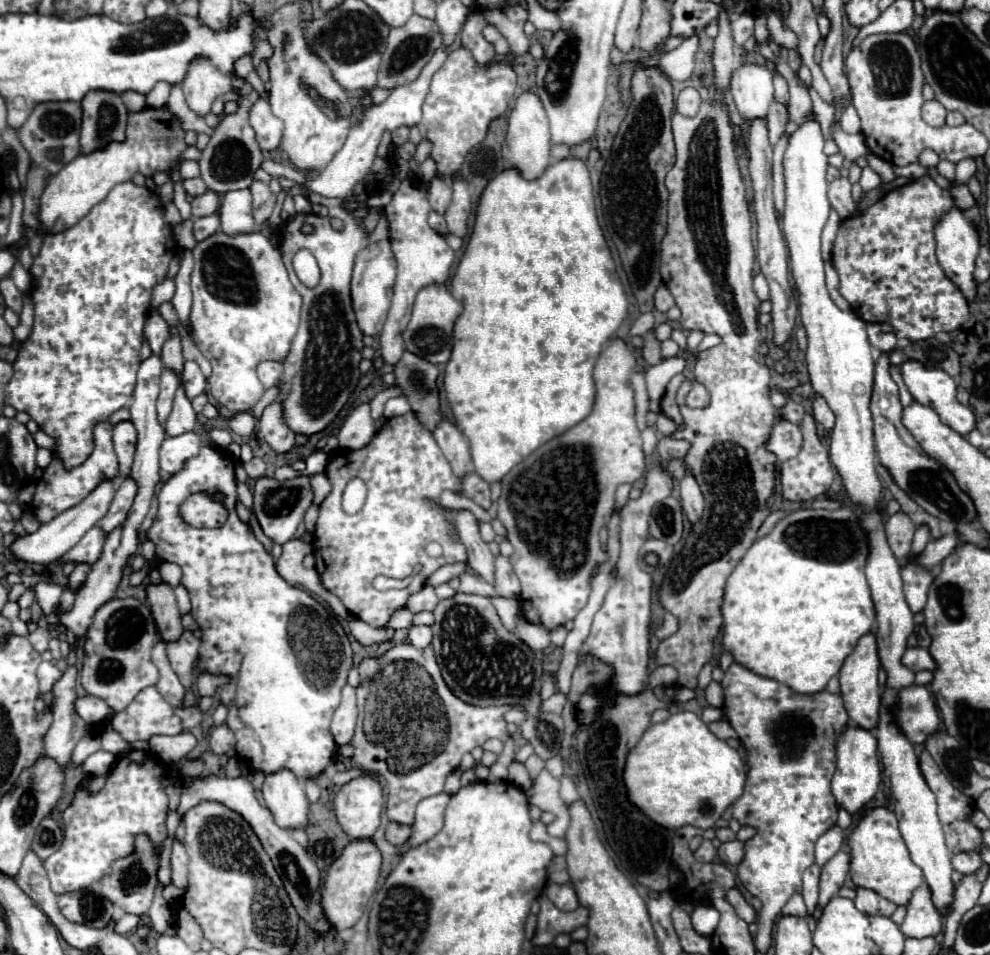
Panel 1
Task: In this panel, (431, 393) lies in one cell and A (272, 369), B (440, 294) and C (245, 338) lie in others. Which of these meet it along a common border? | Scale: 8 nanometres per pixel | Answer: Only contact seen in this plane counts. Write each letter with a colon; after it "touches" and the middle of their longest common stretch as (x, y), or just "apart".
A: apart
B: touches (420, 357)
C: apart

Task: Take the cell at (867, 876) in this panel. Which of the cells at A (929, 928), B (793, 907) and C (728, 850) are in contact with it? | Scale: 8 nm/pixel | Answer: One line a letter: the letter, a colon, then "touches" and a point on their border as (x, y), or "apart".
A: touches (912, 894)
B: apart
C: apart

